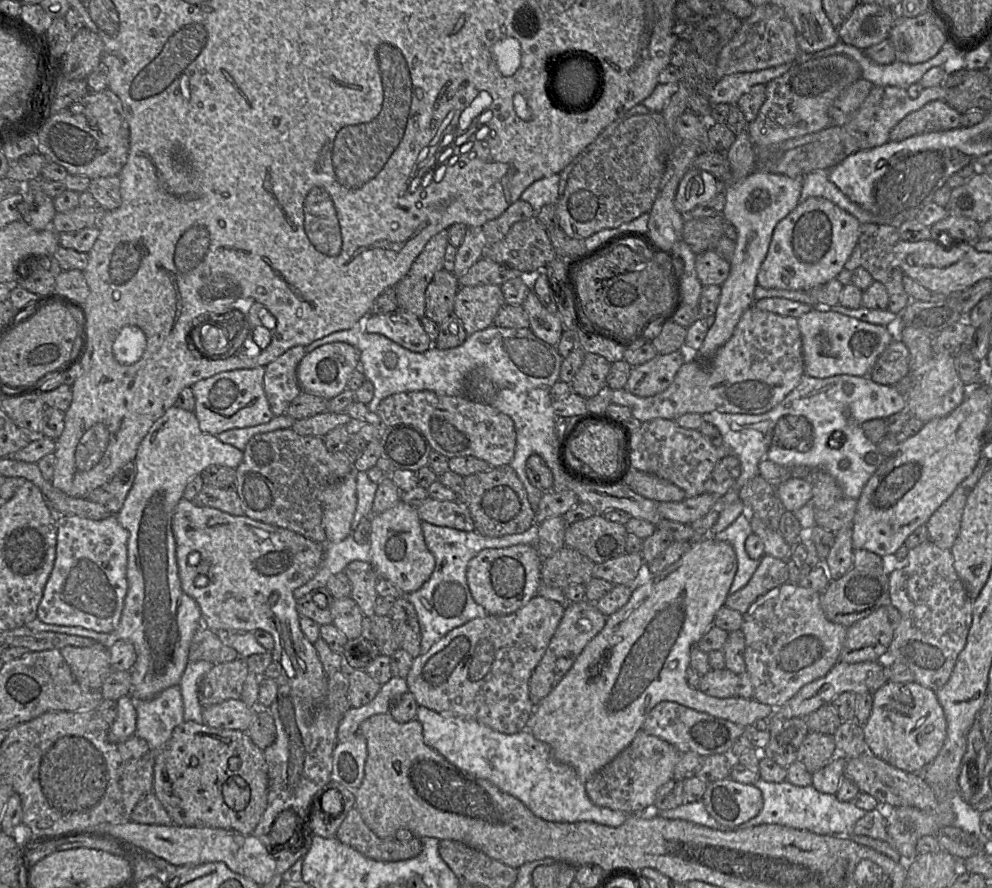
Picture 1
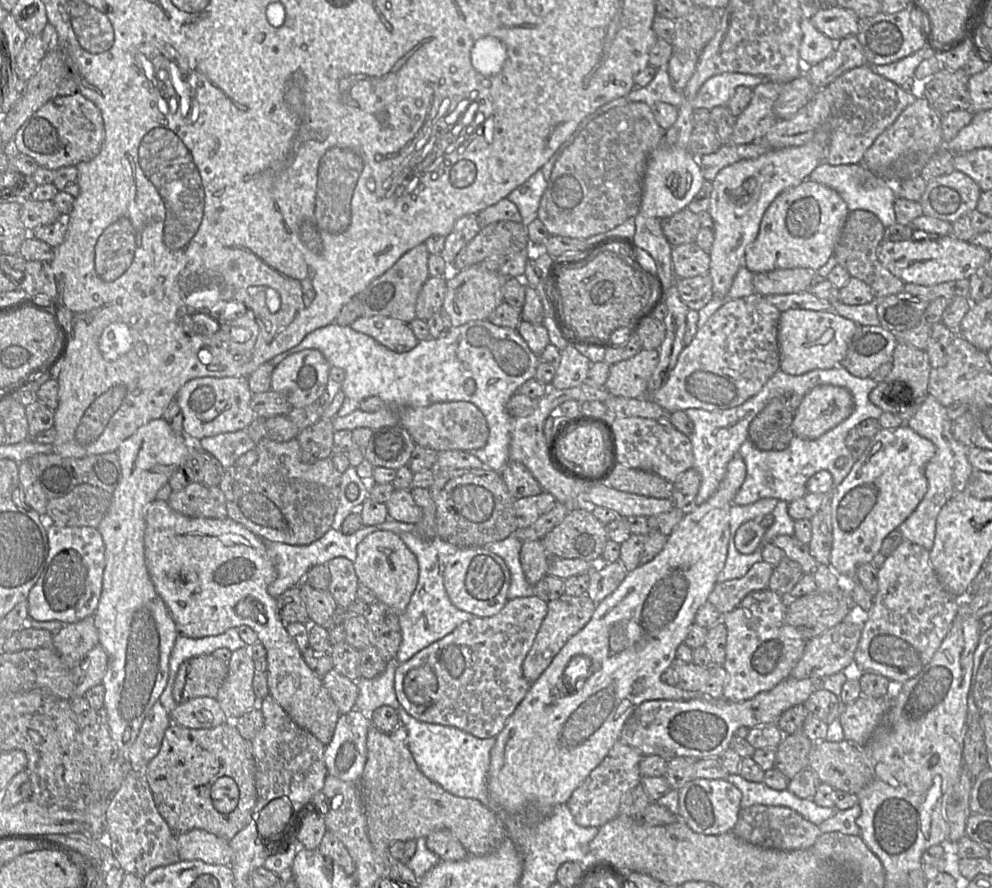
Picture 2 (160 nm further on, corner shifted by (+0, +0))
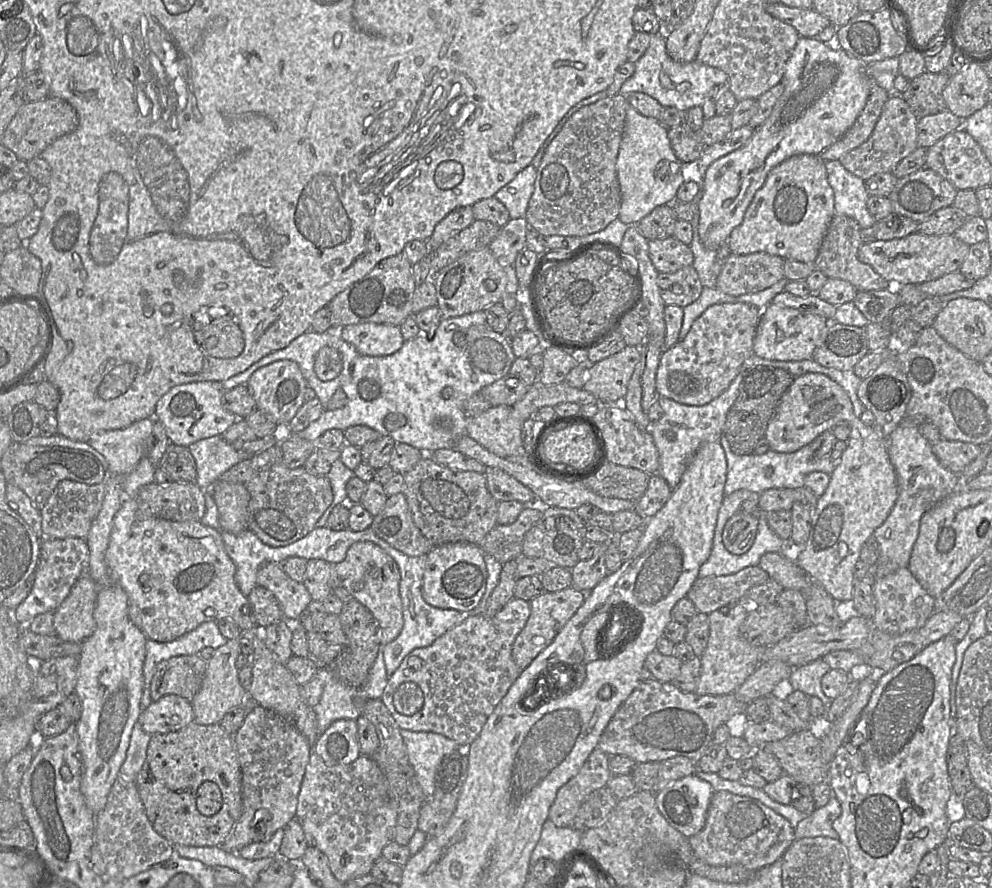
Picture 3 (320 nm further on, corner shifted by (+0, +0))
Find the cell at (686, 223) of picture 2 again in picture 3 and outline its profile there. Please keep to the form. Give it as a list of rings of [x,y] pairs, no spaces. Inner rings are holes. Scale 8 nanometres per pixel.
[[[671,204],[656,207],[637,224],[638,231],[648,240],[665,239],[673,236],[678,217]]]

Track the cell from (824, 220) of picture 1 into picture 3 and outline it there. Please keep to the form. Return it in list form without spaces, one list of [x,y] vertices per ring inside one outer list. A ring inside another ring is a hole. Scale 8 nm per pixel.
[[[794,155],[768,173],[743,221],[732,230],[727,246],[733,254],[766,252],[783,259],[813,264],[834,216],[834,191],[827,180],[825,161],[820,155]]]

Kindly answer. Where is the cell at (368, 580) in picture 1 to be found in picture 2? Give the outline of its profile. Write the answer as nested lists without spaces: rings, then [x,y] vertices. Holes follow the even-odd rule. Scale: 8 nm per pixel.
[[[337,557],[331,559],[327,567],[331,576],[327,591],[332,595],[338,607],[345,609],[357,599],[359,581],[353,562],[345,557]]]

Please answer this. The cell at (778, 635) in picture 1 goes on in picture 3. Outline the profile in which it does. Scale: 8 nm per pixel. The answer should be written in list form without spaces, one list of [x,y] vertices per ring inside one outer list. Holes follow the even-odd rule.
[[[745,599],[708,614],[710,634],[707,647],[699,658],[701,675],[694,693],[713,696],[734,694],[761,664],[764,647],[752,645],[740,633],[740,627],[753,605]]]

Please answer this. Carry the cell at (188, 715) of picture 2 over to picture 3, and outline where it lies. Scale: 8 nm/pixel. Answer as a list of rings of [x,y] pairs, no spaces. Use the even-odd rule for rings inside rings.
[[[170,694],[143,708],[137,722],[146,733],[152,735],[177,731],[193,721],[191,701]]]

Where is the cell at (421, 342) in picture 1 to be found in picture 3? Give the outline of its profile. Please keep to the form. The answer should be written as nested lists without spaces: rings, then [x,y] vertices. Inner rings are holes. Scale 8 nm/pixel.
[[[365,322],[335,329],[344,341],[366,356],[391,355],[405,342],[399,326],[392,324]]]

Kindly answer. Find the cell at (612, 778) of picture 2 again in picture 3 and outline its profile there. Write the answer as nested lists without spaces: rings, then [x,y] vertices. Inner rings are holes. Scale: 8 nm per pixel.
[[[596,748],[586,759],[578,774],[563,785],[549,809],[548,819],[557,827],[571,827],[585,798],[606,787],[612,777],[609,755]]]

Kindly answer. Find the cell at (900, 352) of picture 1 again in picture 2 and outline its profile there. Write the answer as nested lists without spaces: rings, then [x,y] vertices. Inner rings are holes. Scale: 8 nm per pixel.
[[[859,325],[848,344],[841,366],[857,377],[870,377],[879,366],[892,361],[897,345],[893,332],[881,326]]]

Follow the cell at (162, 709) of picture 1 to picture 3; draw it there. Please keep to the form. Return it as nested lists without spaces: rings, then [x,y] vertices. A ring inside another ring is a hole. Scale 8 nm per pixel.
[[[136,723],[131,736],[126,758],[120,767],[120,775],[127,780],[135,781],[145,759],[151,735],[146,733],[140,723]]]

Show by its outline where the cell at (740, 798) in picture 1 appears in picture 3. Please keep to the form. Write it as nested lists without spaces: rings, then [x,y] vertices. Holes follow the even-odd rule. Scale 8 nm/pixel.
[[[690,775],[654,794],[656,806],[666,821],[691,837],[704,827],[714,792],[710,783]]]

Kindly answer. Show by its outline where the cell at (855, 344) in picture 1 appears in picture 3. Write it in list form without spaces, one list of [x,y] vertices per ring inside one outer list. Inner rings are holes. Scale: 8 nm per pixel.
[[[770,303],[763,308],[754,338],[754,354],[770,360],[800,361],[812,359],[821,333],[834,320],[799,310]]]

